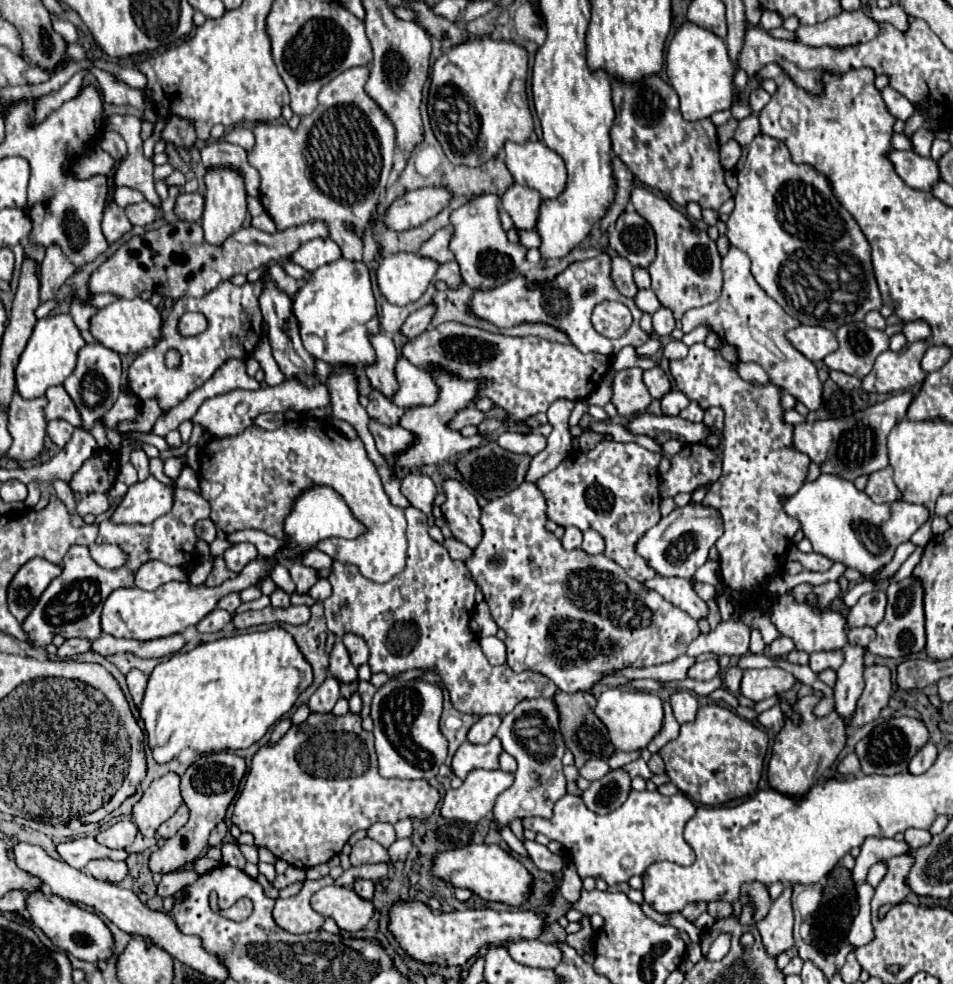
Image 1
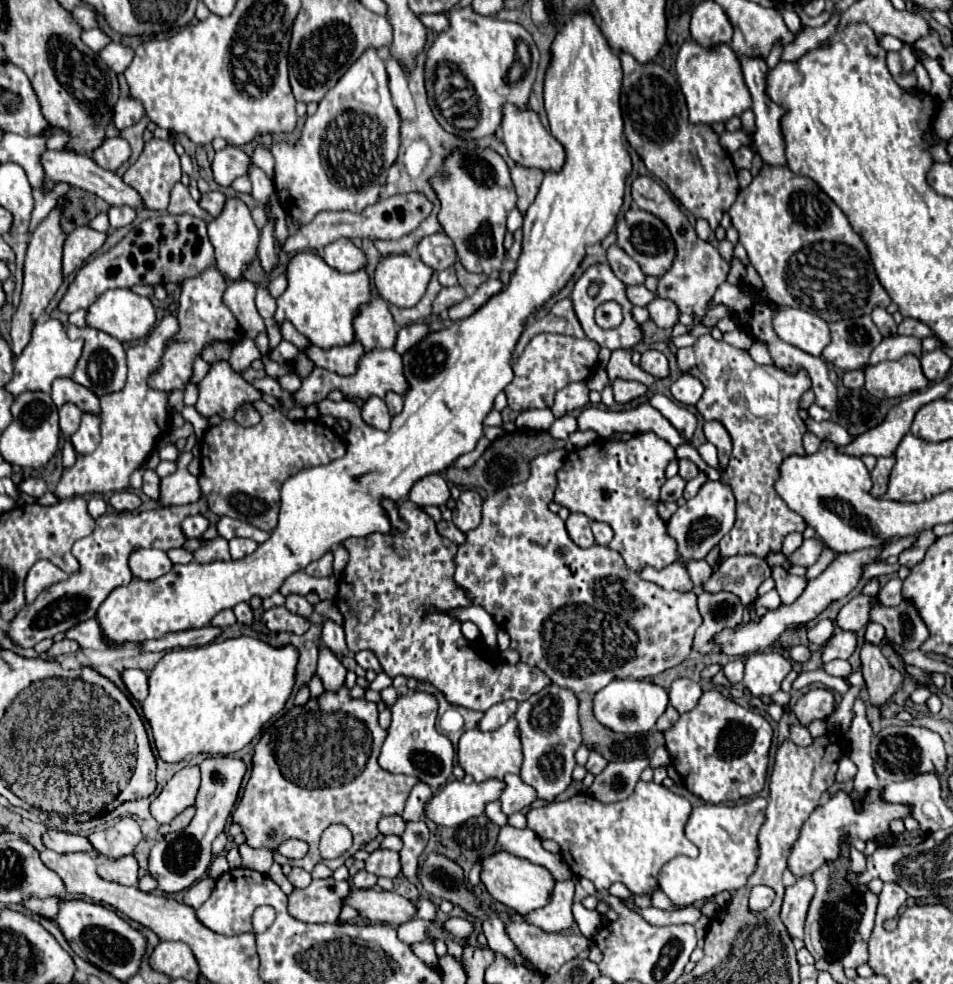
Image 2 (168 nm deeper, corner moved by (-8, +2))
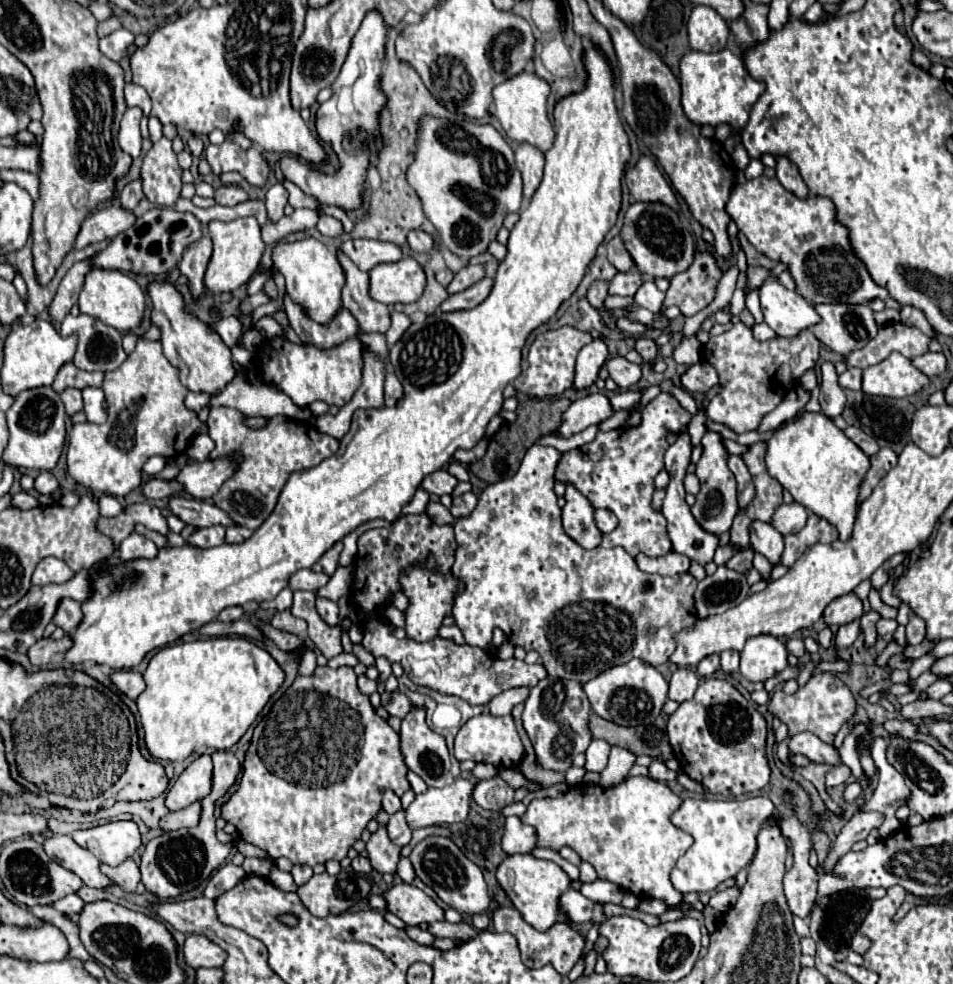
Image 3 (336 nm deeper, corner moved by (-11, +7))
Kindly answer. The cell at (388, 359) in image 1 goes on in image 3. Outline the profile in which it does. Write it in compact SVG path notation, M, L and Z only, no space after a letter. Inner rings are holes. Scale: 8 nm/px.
M341 251L337 255L347 275L347 283L341 295L343 307L359 321L363 333L387 333L391 327L391 311L385 303L371 299L369 273L359 271Z

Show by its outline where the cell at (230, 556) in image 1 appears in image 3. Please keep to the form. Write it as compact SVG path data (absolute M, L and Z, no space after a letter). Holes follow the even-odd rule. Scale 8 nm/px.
M235 525L235 527L227 529L227 537L225 537L225 541L227 541L227 543L243 543L243 541L247 541L247 539L251 537L251 533L253 533L251 529Z

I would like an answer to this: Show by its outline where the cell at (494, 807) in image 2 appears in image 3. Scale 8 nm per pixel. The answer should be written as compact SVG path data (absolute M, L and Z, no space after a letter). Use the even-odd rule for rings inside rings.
M493 777L489 781L477 781L473 801L487 811L501 811L511 803L513 795L515 791L503 779Z

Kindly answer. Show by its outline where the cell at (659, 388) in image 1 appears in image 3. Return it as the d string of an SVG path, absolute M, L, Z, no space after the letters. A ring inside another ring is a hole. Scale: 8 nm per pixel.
M647 337L637 339L635 349L637 349L637 353L643 357L645 363L653 363L653 361L657 359L657 345L655 345L653 339L647 339Z

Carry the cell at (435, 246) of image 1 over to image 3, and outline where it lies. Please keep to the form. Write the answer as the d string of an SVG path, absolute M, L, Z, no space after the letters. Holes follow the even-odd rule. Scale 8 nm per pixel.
M411 231L407 235L407 243L417 253L429 253L435 247L435 239L425 231Z

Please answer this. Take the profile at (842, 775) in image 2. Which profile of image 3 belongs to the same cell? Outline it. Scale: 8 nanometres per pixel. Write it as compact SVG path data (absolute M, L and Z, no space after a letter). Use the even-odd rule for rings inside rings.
M839 765L835 767L831 773L827 773L827 785L833 787L833 785L843 785L847 783L847 779L851 777L851 769L847 765Z

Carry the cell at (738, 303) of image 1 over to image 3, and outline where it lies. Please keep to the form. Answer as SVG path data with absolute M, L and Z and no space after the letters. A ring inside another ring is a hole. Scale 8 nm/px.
M833 363L821 365L821 385L819 385L819 403L821 411L827 417L837 417L845 405L845 393L837 381L837 373Z

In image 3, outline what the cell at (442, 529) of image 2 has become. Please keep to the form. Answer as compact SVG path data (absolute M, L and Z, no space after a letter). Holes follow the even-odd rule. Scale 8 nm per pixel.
M429 503L427 511L425 511L437 525L455 525L455 517L451 515L451 511L447 507L443 507L441 503Z

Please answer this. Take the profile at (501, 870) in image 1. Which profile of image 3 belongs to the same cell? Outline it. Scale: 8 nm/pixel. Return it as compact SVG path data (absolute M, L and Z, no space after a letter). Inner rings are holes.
M531 853L527 855L509 855L499 867L497 867L497 881L511 899L513 907L523 915L523 919L533 925L539 931L547 931L555 921L565 921L565 917L559 913L557 901L559 897L569 889L571 879L567 873L555 865L553 861L537 859Z

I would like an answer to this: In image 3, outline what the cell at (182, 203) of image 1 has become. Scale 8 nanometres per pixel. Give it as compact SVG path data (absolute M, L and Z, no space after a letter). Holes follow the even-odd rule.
M221 185L219 189L215 189L215 203L219 205L237 205L237 203L243 203L247 201L247 193L241 189L241 187L235 187L235 185Z

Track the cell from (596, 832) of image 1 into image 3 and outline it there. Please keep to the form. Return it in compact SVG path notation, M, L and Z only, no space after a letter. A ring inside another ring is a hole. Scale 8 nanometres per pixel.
M629 777L623 785L613 789L603 789L599 785L575 785L563 797L557 799L533 799L527 807L527 813L521 817L523 823L537 829L537 845L559 851L563 845L577 851L577 855L591 863L599 879L611 881L623 889L629 889L639 899L659 899L669 907L681 903L683 895L673 889L669 873L675 867L675 861L693 845L693 837L683 833L671 823L671 815L681 807L681 797L675 795L665 783L659 783L651 777Z

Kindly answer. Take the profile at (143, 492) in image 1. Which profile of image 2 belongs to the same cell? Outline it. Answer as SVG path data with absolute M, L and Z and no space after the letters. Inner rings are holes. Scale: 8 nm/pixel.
M179 439L176 446L181 454L176 461L177 470L174 474L162 478L160 484L160 504L162 506L180 506L180 504L192 504L200 500L200 482L196 476L188 472L188 465L192 461L191 452L184 452L186 439Z

